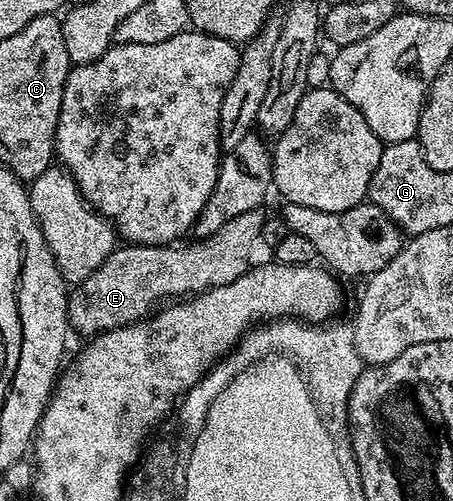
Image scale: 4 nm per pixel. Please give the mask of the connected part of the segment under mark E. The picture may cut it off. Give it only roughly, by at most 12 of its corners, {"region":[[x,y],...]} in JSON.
{"region":[[263,208],[194,243],[121,244],[68,294],[73,334],[234,283]]}

